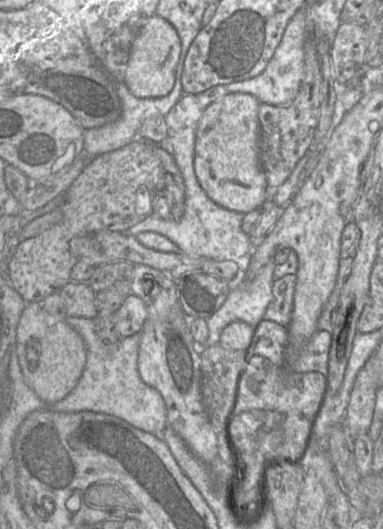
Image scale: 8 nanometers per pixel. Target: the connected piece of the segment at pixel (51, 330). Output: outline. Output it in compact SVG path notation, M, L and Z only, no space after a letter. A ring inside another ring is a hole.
M26 303L16 330L16 351L24 380L45 403L65 398L77 385L86 364L85 343L64 319L45 313L40 303Z

